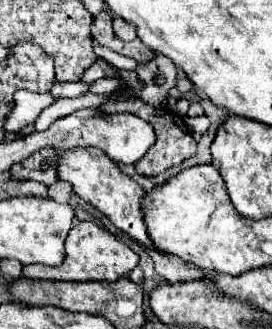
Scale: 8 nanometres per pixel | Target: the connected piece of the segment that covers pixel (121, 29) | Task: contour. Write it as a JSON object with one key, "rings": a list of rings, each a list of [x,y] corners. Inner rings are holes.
{"rings":[[[115,18],[115,36],[125,40],[125,42],[131,42],[137,38],[135,28],[131,24],[127,24],[123,18]]]}

